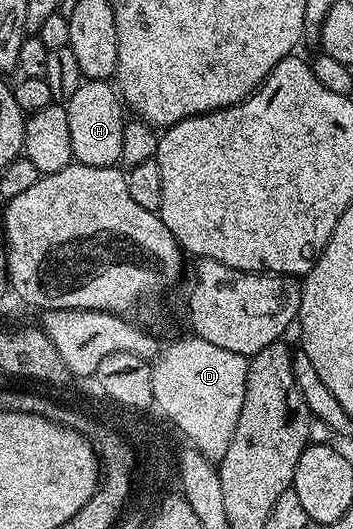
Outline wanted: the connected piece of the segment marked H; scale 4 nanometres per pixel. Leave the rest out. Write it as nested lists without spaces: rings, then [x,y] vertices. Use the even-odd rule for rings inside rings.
[[[84,80],[65,103],[69,115],[69,133],[73,159],[85,166],[116,166],[121,159],[121,144],[127,119],[118,90],[108,81]]]

